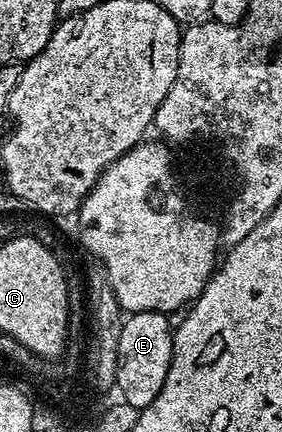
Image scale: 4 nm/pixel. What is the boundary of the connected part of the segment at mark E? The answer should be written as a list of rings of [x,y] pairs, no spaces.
[[[139,311],[130,313],[121,322],[119,331],[119,363],[117,364],[117,379],[115,389],[121,392],[120,400],[126,405],[135,407],[138,411],[147,407],[147,403],[153,402],[155,395],[163,391],[163,383],[167,383],[167,371],[171,367],[171,355],[173,354],[174,326],[169,325],[170,318],[159,311]]]

